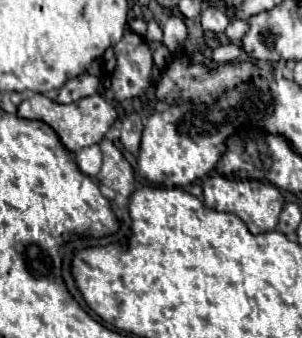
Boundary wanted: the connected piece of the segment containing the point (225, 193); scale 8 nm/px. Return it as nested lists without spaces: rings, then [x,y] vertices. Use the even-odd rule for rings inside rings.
[[[212,174],[202,182],[202,188],[204,188],[204,204],[208,208],[218,210],[218,212],[232,212],[232,214],[240,216],[252,234],[270,232],[276,228],[280,210],[284,206],[284,198],[276,186],[272,186],[268,182],[260,182],[260,180],[228,179],[220,174]]]

